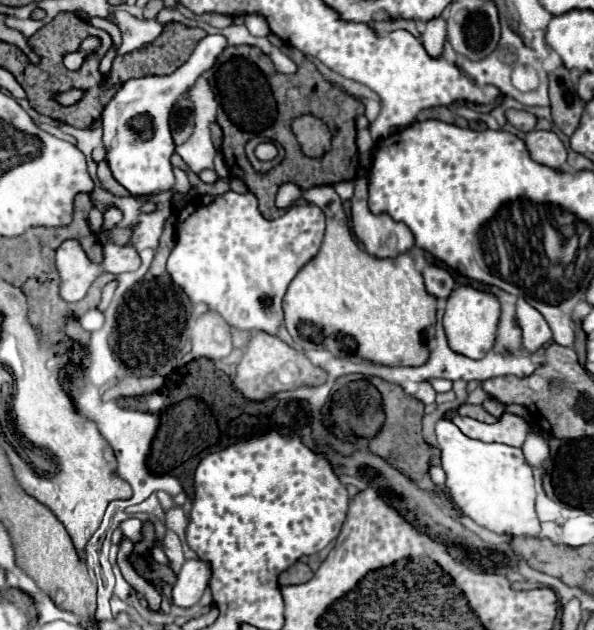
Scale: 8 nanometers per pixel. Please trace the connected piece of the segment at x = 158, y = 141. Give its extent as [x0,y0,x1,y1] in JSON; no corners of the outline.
[102,35,226,195]

